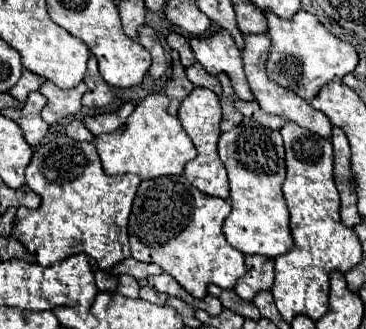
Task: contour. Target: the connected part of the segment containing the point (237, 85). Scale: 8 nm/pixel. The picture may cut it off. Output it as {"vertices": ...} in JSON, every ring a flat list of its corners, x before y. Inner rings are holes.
{"vertices":[[218,30,208,38,190,38,190,46,196,62,200,62,208,74,228,74,234,94,240,100,252,100,252,92,244,76,242,54,226,30]]}

